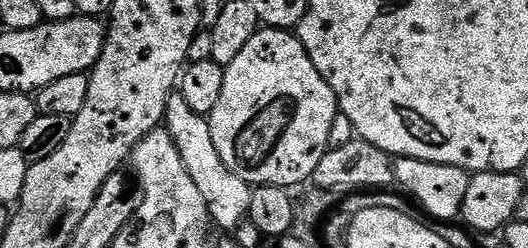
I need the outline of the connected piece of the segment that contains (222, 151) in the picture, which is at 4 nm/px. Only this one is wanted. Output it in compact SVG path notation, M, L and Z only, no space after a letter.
M262 27L239 50L235 62L225 68L223 91L219 94L219 102L215 102L215 110L207 117L211 126L211 138L215 138L215 150L219 150L219 158L243 182L250 186L272 186L292 189L292 184L301 184L312 177L315 166L323 162L326 152L331 147L329 139L333 136L333 123L339 120L337 99L327 86L327 82L315 70L307 50L292 31L284 28Z

